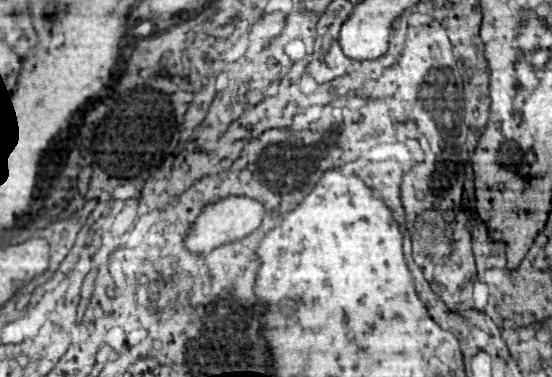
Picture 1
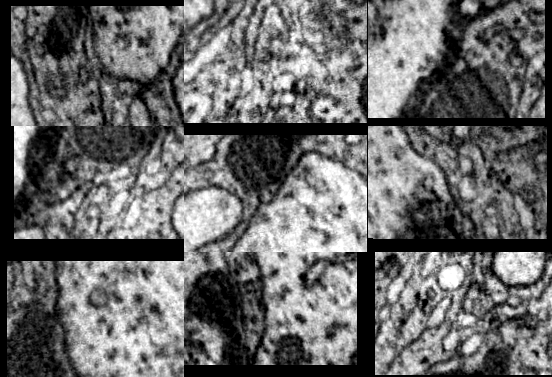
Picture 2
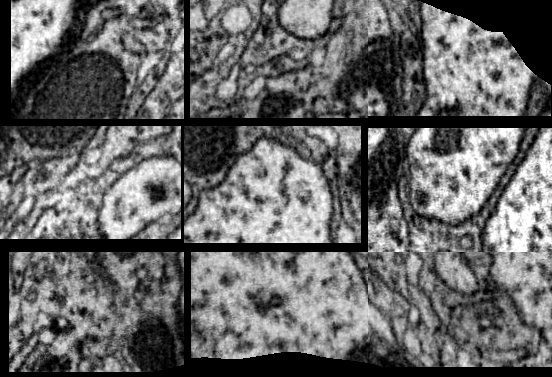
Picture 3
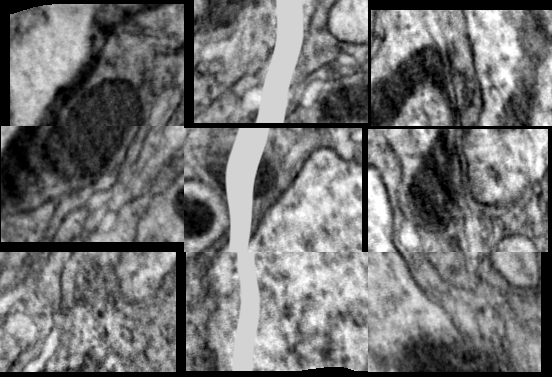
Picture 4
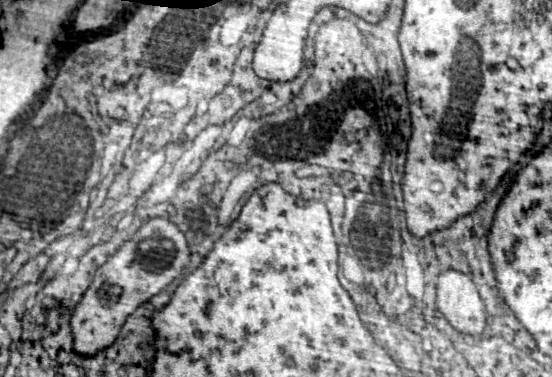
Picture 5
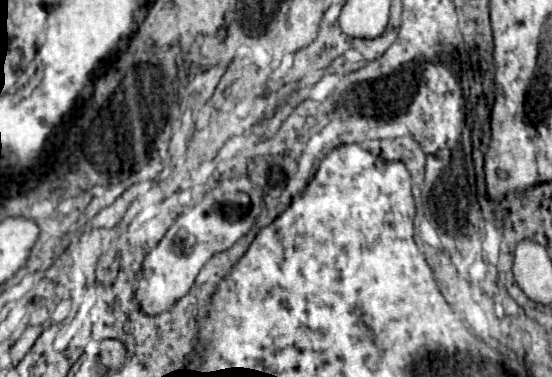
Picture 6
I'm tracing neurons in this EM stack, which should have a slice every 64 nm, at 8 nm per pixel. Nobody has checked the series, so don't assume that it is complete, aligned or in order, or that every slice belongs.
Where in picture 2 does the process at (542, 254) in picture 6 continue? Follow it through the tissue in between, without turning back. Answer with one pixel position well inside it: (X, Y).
(139, 117)

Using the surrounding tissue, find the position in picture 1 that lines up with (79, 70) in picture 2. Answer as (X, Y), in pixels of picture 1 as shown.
(456, 222)

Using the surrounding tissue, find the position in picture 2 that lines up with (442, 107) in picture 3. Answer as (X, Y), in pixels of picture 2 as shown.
(285, 331)

